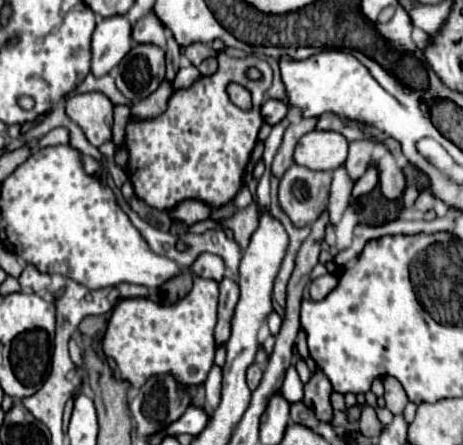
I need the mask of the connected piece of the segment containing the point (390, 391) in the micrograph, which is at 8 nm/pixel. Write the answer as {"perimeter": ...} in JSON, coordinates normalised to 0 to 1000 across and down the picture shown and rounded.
{"perimeter":[[[832,847],[827,852],[827,865],[832,865],[832,910],[836,919],[849,928],[849,933],[866,933],[875,910],[879,910],[879,888],[875,888],[875,874],[866,870],[866,861],[857,861],[857,852],[849,847]]]}

